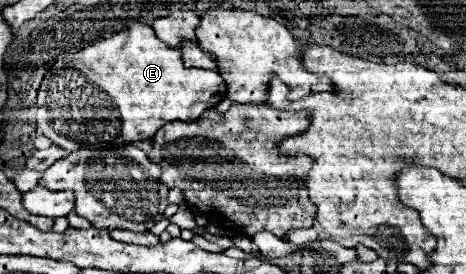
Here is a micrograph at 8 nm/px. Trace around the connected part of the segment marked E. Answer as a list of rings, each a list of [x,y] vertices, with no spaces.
[[[131,21],[129,27],[111,35],[111,39],[103,39],[99,43],[91,43],[77,51],[73,61],[69,63],[71,71],[79,71],[77,75],[85,83],[93,83],[93,87],[101,87],[109,99],[113,99],[113,111],[117,111],[117,143],[133,143],[151,139],[159,127],[169,121],[193,121],[199,119],[205,109],[215,107],[225,97],[225,81],[217,71],[205,69],[187,69],[183,67],[181,53],[177,47],[169,47],[161,39],[157,39],[151,25],[141,21]]]

